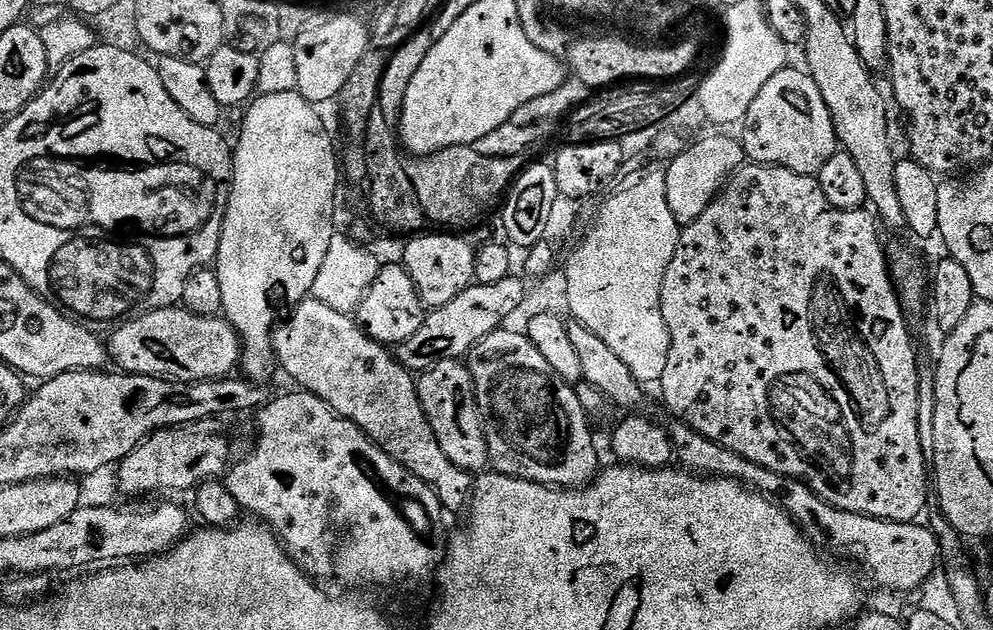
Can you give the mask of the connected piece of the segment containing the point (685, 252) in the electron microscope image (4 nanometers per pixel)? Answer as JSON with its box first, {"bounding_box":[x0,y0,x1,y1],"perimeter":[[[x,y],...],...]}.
{"bounding_box":[658,163,930,524],"perimeter":[[[745,163],[744,167],[724,185],[720,195],[710,202],[710,206],[706,206],[704,213],[681,231],[678,250],[674,250],[674,258],[670,266],[666,266],[666,278],[662,278],[662,318],[666,318],[666,330],[670,330],[670,358],[666,358],[666,370],[658,381],[658,389],[660,388],[661,394],[664,395],[665,406],[676,415],[675,419],[679,423],[688,424],[698,434],[718,442],[718,446],[726,450],[734,450],[734,454],[766,470],[774,470],[778,474],[789,476],[792,480],[801,480],[803,484],[807,484],[810,491],[818,494],[825,502],[832,504],[838,510],[906,524],[919,521],[930,504],[930,464],[923,456],[918,428],[918,386],[919,372],[922,368],[919,363],[916,364],[916,348],[912,345],[912,336],[908,333],[907,322],[904,321],[906,312],[893,283],[893,277],[890,275],[890,262],[888,258],[884,258],[884,248],[880,245],[880,236],[876,233],[876,228],[878,229],[878,224],[871,211],[843,212],[830,206],[830,202],[826,202],[826,194],[822,194],[819,179],[815,176],[794,174],[794,170],[786,170],[782,166],[773,164]]]}

